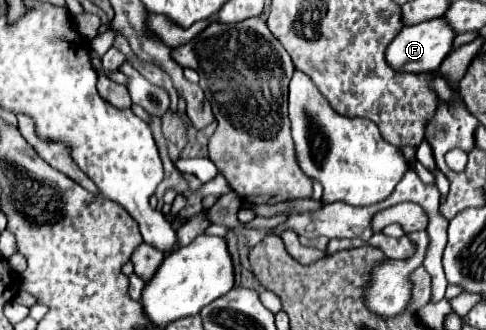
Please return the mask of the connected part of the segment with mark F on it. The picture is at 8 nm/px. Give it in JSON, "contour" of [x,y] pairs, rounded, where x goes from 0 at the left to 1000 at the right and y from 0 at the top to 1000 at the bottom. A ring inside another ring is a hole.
{"contour":[[[899,52],[899,58],[883,58],[870,70],[858,70],[850,82],[829,82],[821,94],[821,106],[805,124],[800,148],[796,148],[796,191],[817,209],[817,215],[833,215],[833,221],[887,221],[887,215],[903,215],[912,179],[920,173],[920,161],[932,142],[940,100],[928,88],[928,76],[920,70],[916,52]]]}

